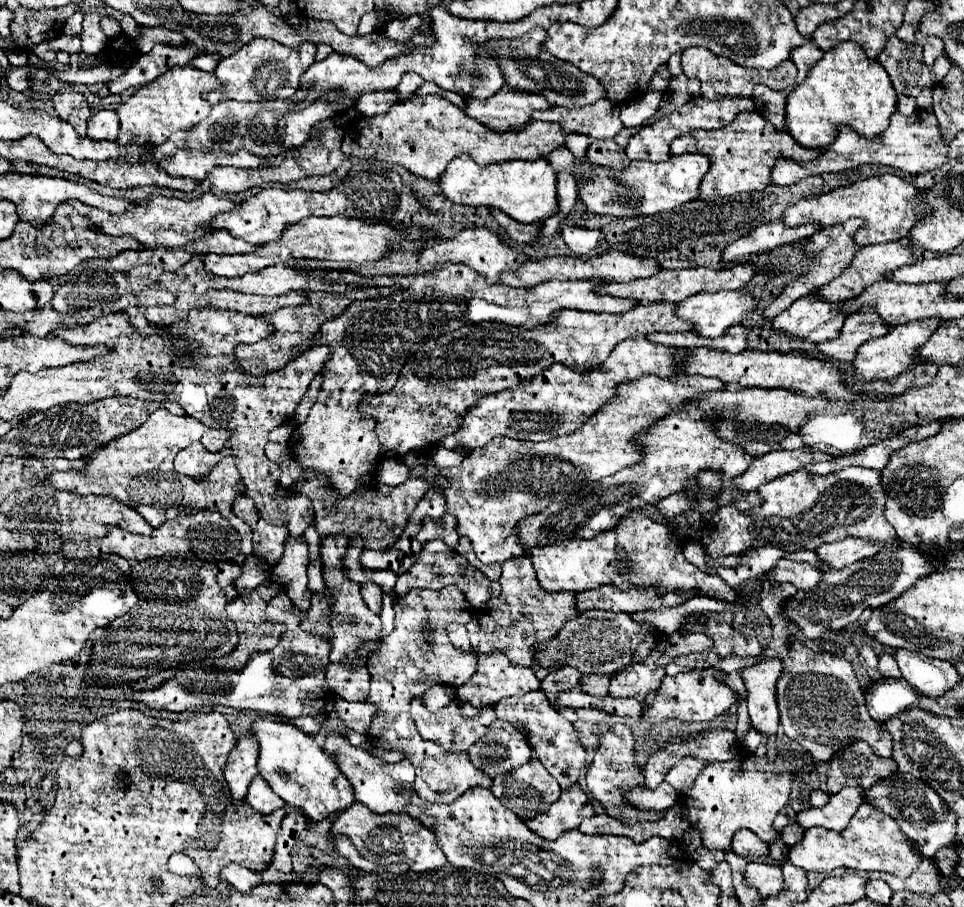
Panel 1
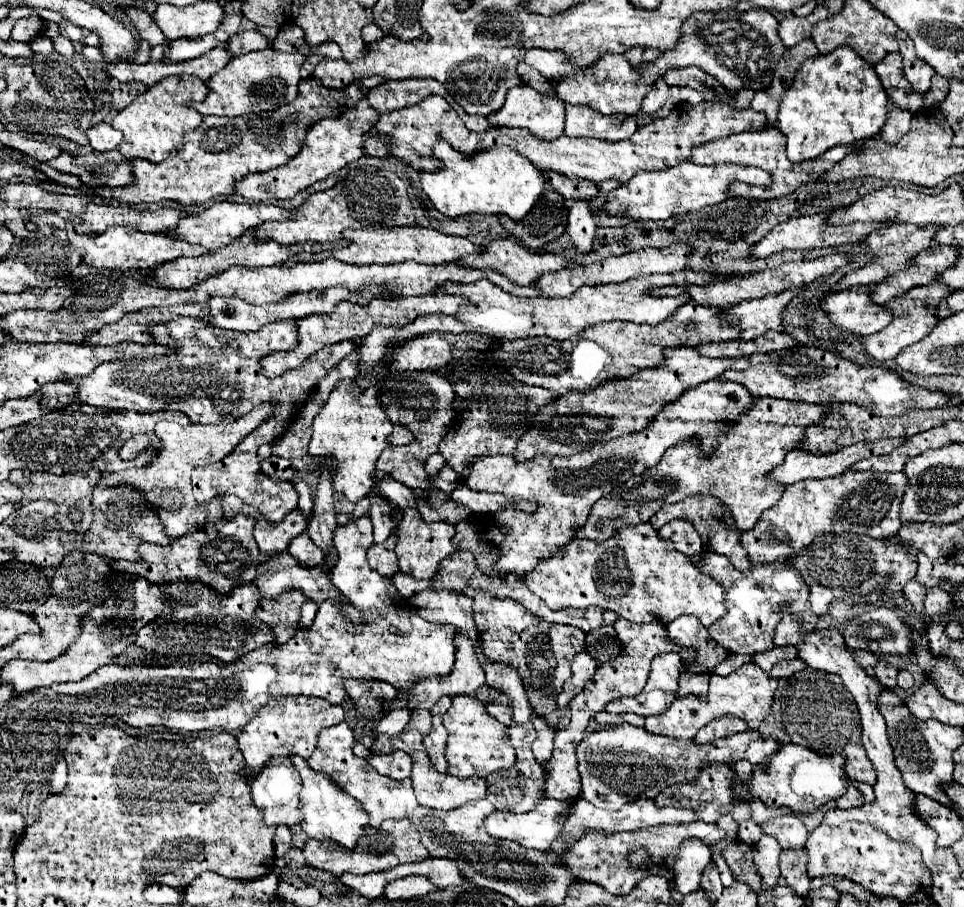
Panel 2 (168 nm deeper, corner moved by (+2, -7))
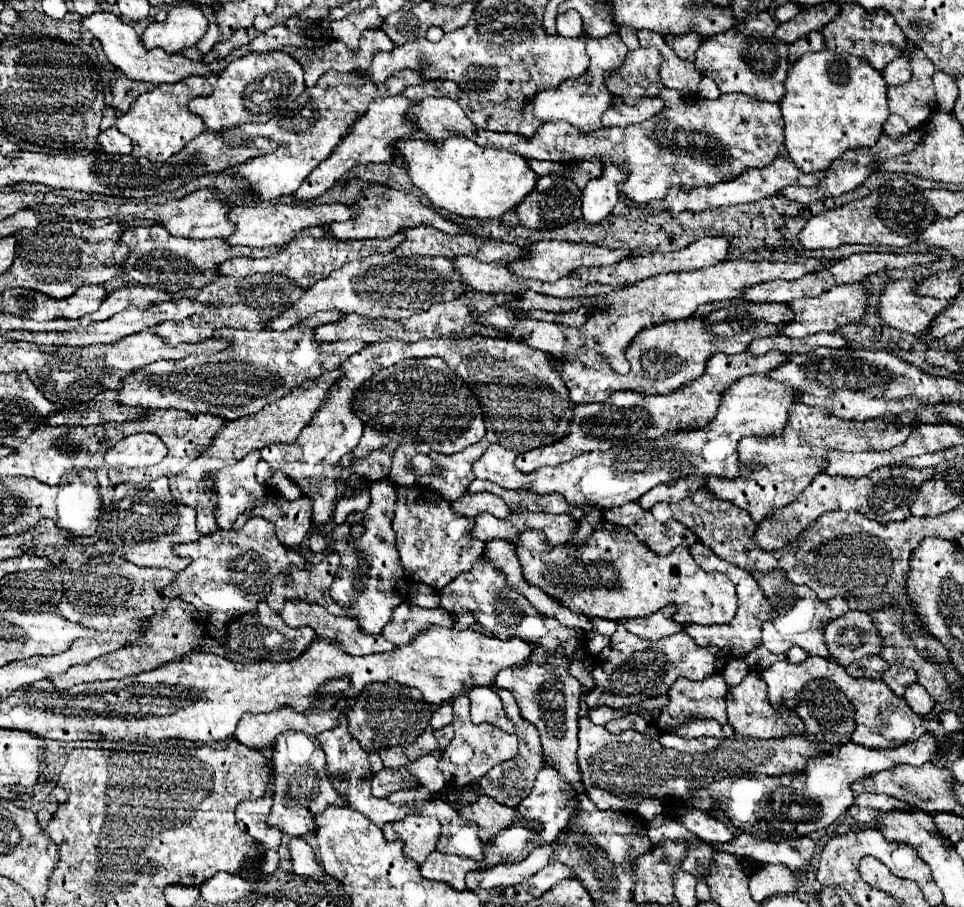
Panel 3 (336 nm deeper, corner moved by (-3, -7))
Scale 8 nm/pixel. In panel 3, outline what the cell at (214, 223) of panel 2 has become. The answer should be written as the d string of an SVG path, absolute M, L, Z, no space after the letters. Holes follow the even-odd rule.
M246 205L246 207L232 207L228 213L228 221L236 225L236 231L226 237L230 245L248 245L248 247L272 247L288 243L298 231L306 227L318 227L332 221L346 221L356 211L348 205L312 205L312 207L298 207L298 205Z

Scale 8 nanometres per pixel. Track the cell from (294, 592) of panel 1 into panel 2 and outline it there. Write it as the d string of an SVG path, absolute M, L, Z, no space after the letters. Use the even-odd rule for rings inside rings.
M303 533L299 537L295 537L287 549L295 559L299 559L303 565L315 565L319 563L325 555L323 551L319 551L319 547L315 547L315 543L311 543L309 535Z

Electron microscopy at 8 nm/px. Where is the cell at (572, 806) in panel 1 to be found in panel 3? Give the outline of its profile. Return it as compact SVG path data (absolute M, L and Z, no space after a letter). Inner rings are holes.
M478 797L474 803L460 809L462 819L476 821L480 827L480 839L492 843L492 839L516 819L516 809L500 805L492 797Z

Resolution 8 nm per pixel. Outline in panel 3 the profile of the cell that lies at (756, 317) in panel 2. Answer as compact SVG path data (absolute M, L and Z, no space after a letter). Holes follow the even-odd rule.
M854 283L854 285L832 287L832 291L826 291L820 297L794 299L792 303L788 303L788 307L792 307L792 311L794 311L794 319L792 319L792 323L784 323L784 327L780 327L780 333L788 335L788 337L806 337L806 335L820 333L820 331L834 331L838 325L858 321L864 315L864 309L868 303L866 293L868 291L862 283Z

